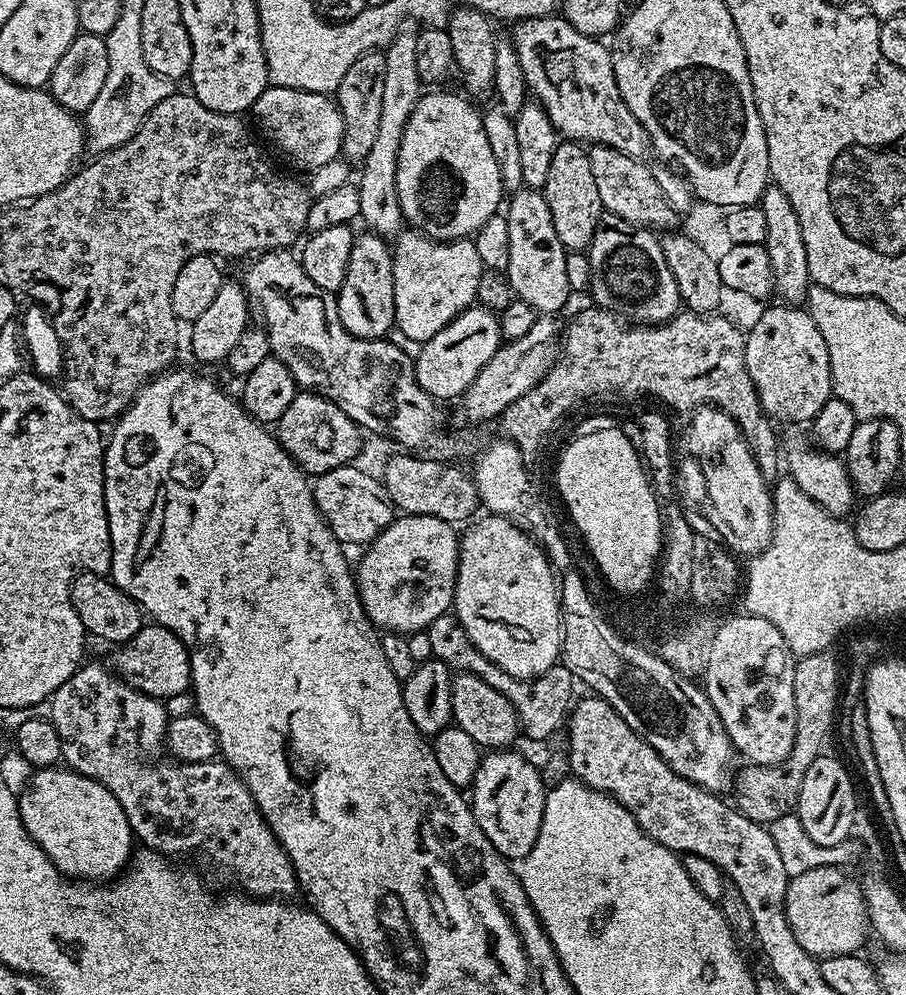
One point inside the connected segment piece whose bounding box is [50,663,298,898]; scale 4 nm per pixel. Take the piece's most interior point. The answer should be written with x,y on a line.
108,731

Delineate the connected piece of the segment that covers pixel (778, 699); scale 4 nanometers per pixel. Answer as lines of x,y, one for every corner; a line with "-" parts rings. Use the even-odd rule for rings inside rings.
732,616
712,633
702,687
714,706
732,746
745,761
781,764
795,736
794,670
797,657
766,618

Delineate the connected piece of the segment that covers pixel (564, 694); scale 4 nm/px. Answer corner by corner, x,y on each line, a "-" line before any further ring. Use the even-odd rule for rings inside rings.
445,614
434,618
434,622
430,622
426,631
432,647
432,656
435,659
446,662
446,666
452,669
453,673
469,672
482,678
486,686
494,686
498,694
506,697
510,706
514,706
516,722
523,735
525,732
532,740
548,740
569,719
570,709
574,704
572,691
578,688
578,681
563,662
556,663
550,670
546,670
540,676
535,676
533,680
519,680
506,674
502,666
494,666
494,662
490,662
490,658
482,654
482,650
472,645
466,630
462,630
455,614

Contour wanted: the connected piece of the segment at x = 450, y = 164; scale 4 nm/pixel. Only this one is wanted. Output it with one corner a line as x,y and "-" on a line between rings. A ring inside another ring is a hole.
428,90
421,95
404,127
398,150
396,190
398,202
404,215
404,224
431,240
463,240
471,237
486,222
497,215
506,200
504,183
498,162
486,142
486,130
481,113
471,104
452,92

